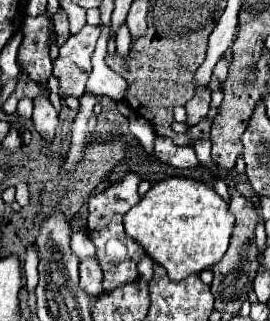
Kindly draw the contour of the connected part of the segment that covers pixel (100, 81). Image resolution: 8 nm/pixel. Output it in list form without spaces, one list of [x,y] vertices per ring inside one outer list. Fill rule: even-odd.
[[[110,23],[101,27],[101,34],[92,54],[92,71],[89,75],[87,91],[95,91],[97,95],[107,95],[121,101],[125,99],[127,93],[127,81],[117,73],[113,73],[105,63],[109,33]]]

